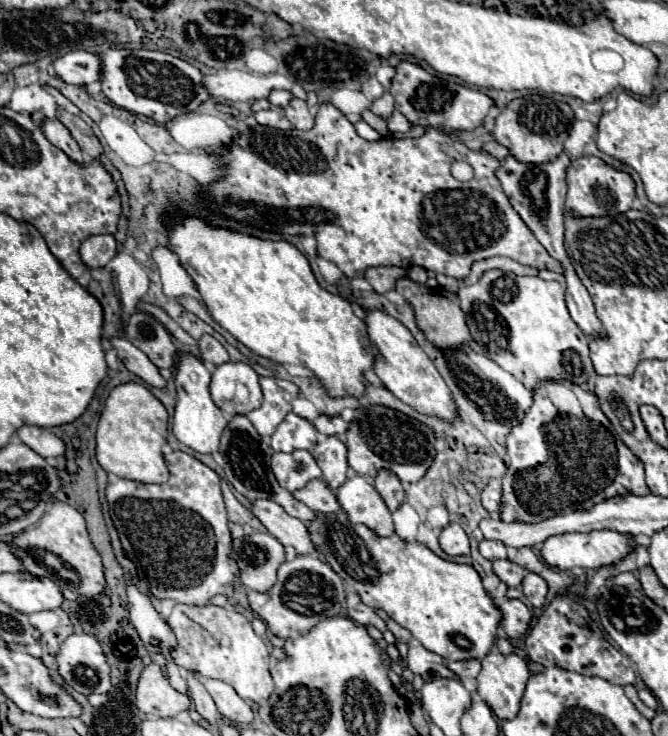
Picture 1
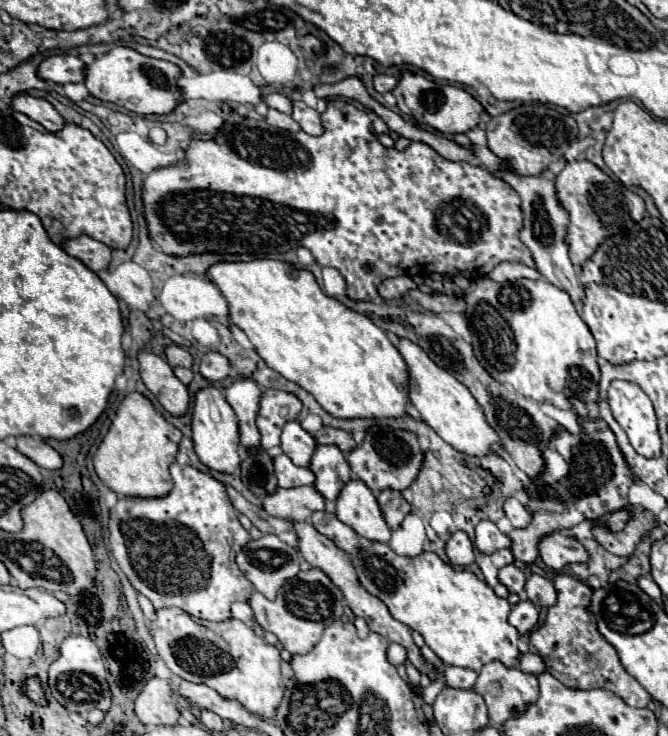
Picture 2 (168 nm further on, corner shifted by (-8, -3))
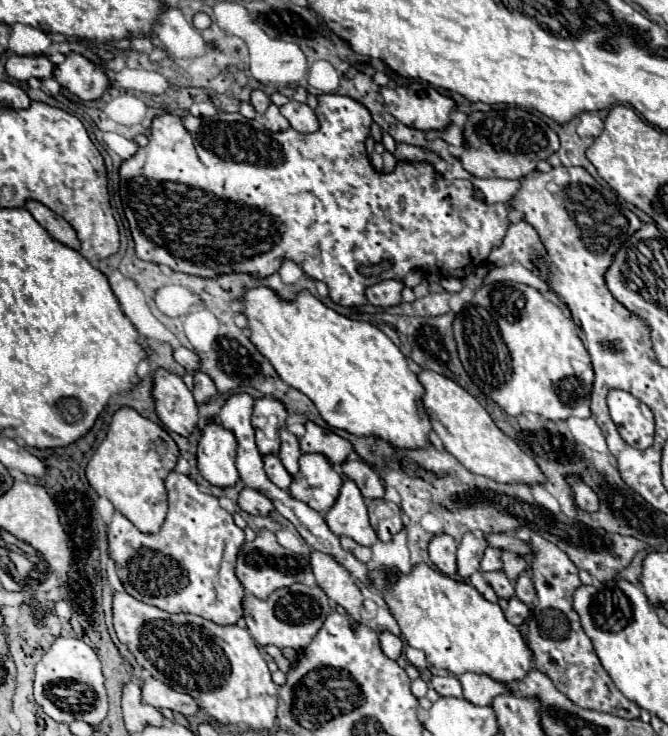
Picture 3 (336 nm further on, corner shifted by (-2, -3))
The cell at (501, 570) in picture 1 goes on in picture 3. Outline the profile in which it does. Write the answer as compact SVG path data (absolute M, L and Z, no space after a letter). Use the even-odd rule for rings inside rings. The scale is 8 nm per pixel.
M502 570L486 572L484 578L486 578L486 582L494 588L494 592L496 592L500 598L512 598L512 596L514 596L514 584L508 580L508 576L506 576Z

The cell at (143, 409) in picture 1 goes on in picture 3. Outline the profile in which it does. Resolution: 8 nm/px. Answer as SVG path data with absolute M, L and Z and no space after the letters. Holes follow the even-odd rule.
M124 406L114 412L104 442L86 466L86 478L90 486L100 496L108 498L118 512L138 526L138 530L158 532L168 512L164 480L174 470L176 458L178 446L172 436L134 408Z

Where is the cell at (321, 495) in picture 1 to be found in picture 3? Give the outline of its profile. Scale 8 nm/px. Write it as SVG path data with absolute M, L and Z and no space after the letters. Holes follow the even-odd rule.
M244 488L240 492L238 506L252 516L270 516L270 512L274 510L274 504L270 504L270 500L262 496L262 492L254 492L254 488Z

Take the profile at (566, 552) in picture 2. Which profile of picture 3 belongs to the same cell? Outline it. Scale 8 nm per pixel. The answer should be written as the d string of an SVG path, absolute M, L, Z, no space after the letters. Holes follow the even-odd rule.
M488 534L486 540L488 540L490 546L496 546L496 548L500 548L500 550L510 550L510 552L516 552L516 554L520 554L520 556L530 554L530 544L526 544L524 540L518 540L516 536Z

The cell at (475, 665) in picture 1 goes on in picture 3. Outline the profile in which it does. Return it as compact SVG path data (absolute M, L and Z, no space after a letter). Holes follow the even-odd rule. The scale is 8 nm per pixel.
M434 676L430 682L432 682L434 690L440 696L456 696L456 698L462 698L462 686L458 684L458 678L456 676Z

